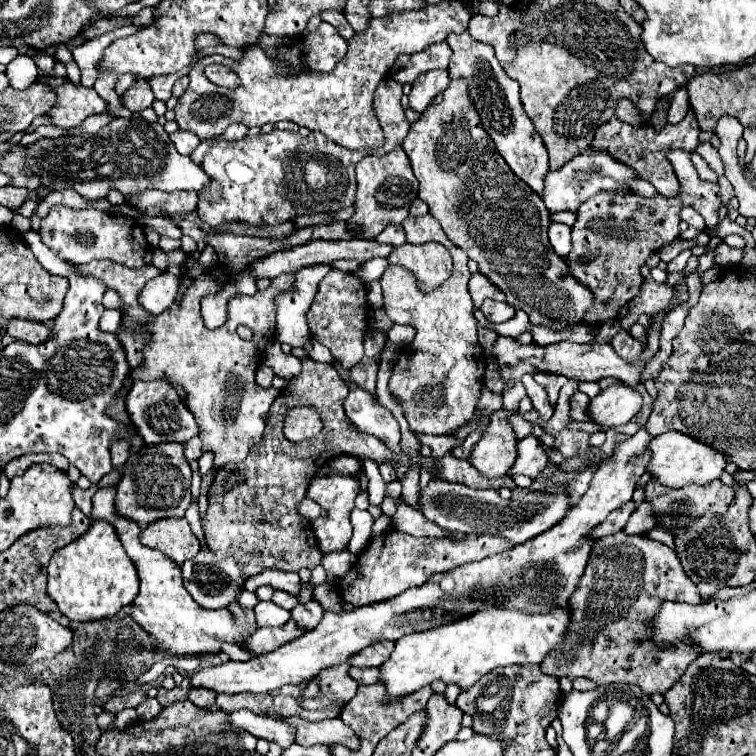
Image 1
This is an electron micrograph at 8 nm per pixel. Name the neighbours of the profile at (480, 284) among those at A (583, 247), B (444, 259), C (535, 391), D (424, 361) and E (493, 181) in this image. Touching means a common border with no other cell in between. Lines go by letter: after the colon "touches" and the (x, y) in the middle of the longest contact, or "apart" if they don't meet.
A: apart
B: apart
C: apart
D: touches (470, 293)
E: touches (493, 283)

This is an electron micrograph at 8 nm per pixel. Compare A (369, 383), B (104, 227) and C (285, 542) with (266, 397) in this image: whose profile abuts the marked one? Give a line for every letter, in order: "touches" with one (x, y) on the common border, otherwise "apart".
A: apart
B: touches (110, 260)
C: touches (258, 441)

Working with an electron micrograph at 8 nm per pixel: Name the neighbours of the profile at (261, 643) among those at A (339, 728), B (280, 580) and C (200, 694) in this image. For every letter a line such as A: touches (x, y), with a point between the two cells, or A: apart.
A: apart
B: apart
C: apart

